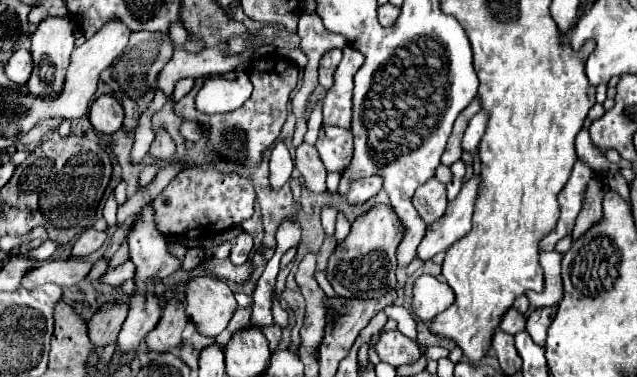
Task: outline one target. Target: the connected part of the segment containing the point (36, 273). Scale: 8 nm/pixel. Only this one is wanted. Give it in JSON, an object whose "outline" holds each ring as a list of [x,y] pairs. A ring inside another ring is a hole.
{"outline":[[[47,260],[43,266],[27,272],[21,280],[23,288],[35,288],[45,282],[55,282],[59,286],[71,288],[81,282],[91,270],[91,264],[85,260]]]}

